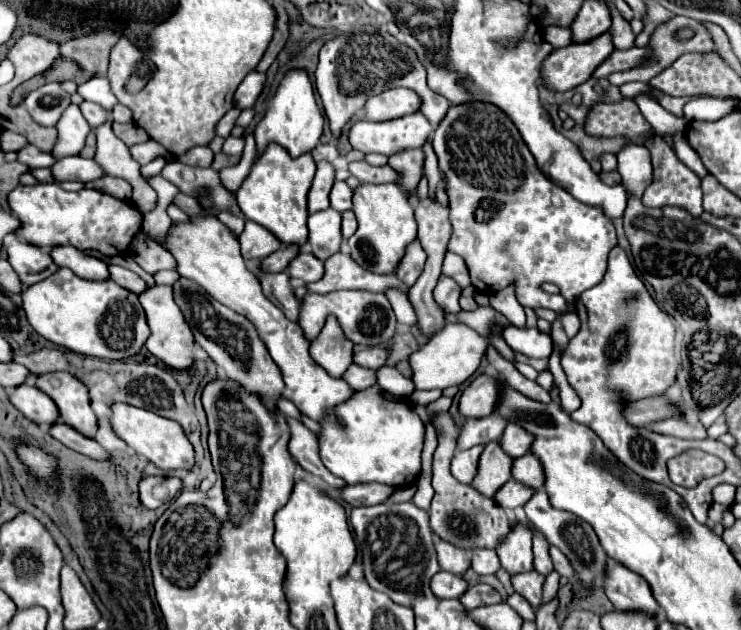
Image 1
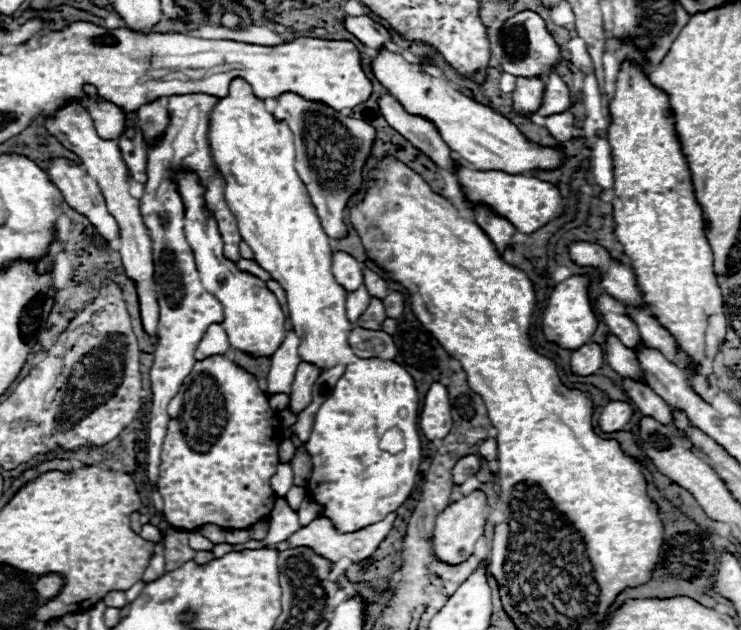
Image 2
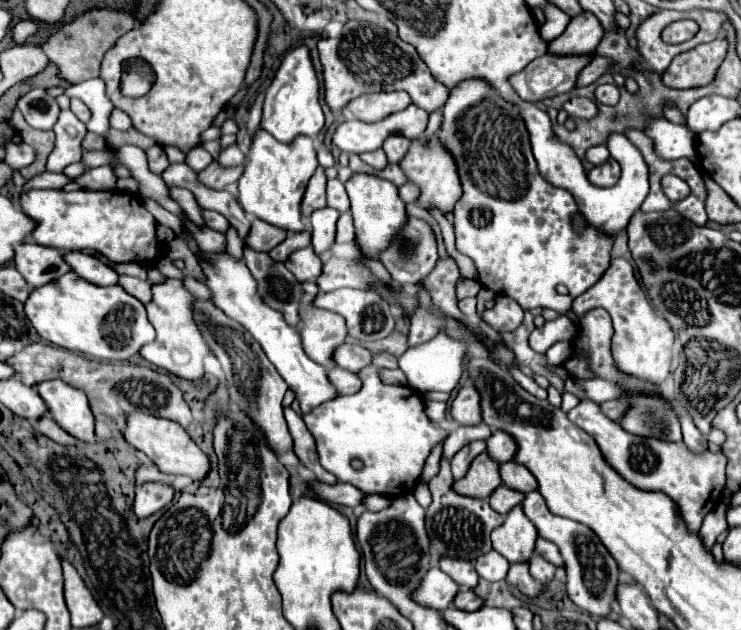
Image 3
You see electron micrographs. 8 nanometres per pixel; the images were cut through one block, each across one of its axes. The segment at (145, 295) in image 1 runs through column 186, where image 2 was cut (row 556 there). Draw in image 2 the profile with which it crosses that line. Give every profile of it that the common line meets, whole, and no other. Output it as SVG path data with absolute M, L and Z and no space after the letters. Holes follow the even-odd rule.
M392 512L390 516L386 516L384 520L380 520L378 524L366 526L366 528L356 530L356 532L350 532L350 534L340 534L340 532L336 532L336 528L332 526L332 520L320 516L318 520L310 522L306 528L300 528L298 532L294 532L294 534L288 538L288 542L290 542L292 548L296 548L296 546L308 546L308 548L312 548L316 554L326 556L326 558L332 560L332 562L338 562L340 558L350 558L350 560L354 560L354 562L360 562L360 560L366 560L366 558L372 556L372 552L378 548L378 544L380 544L380 542L388 536L388 532L392 530L394 520L396 520L396 512Z

